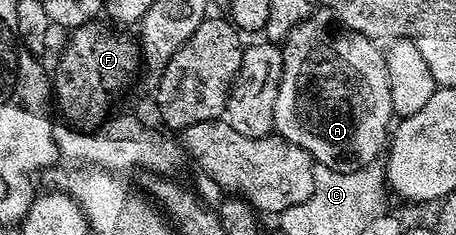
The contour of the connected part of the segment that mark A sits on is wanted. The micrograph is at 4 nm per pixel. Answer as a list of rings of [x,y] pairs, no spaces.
[[[313,17],[307,19],[302,25],[295,27],[290,34],[284,39],[282,50],[284,52],[284,60],[282,61],[282,77],[278,85],[278,101],[274,101],[274,131],[286,141],[290,141],[294,145],[298,145],[302,149],[306,149],[306,153],[312,156],[313,160],[319,166],[328,167],[331,171],[357,171],[366,165],[377,160],[376,154],[385,150],[386,144],[390,139],[390,128],[394,123],[392,114],[392,106],[390,105],[390,79],[386,73],[386,65],[384,64],[385,52],[380,51],[373,40],[367,39],[364,35],[355,33],[343,33],[344,35],[332,36],[326,28],[318,21],[319,18]]]

